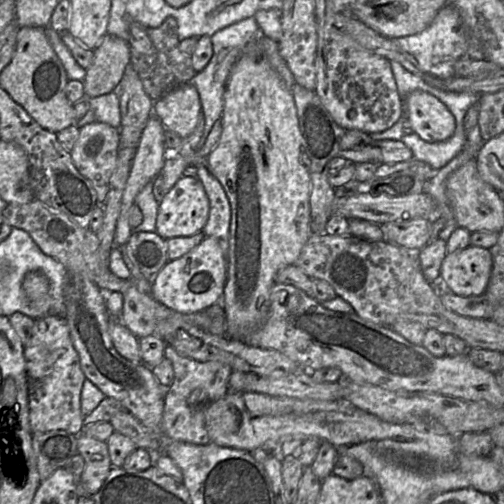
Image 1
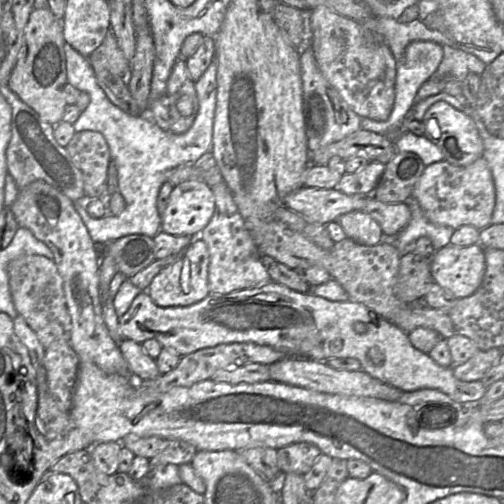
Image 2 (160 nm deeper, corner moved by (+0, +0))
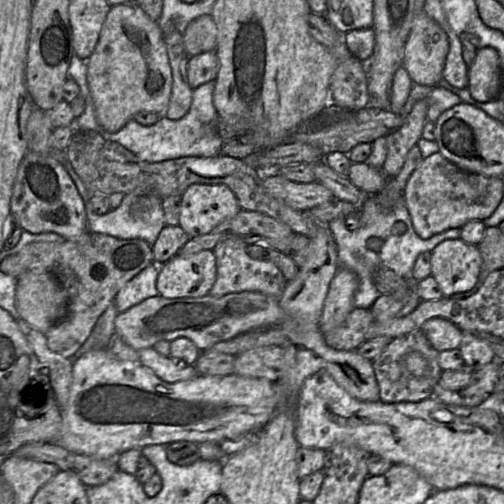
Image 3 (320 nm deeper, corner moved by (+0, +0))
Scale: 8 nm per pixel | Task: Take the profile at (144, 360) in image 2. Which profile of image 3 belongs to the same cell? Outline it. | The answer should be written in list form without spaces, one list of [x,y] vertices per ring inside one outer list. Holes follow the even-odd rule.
[[[153,348],[139,351],[138,357],[139,364],[152,370],[155,375],[167,383],[186,381],[199,375],[195,364],[188,365],[170,356],[162,356]]]

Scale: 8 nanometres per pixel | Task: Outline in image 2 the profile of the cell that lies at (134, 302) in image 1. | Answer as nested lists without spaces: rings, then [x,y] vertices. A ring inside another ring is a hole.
[[[269,282],[261,287],[243,289],[229,294],[209,294],[203,300],[189,306],[159,307],[148,293],[140,292],[126,313],[119,318],[119,329],[123,338],[143,343],[156,339],[163,348],[175,351],[181,357],[202,348],[227,343],[255,343],[271,346],[286,352],[292,357],[317,361],[331,358],[355,358],[361,363],[361,370],[405,392],[420,389],[437,389],[456,402],[475,403],[486,393],[487,387],[479,381],[465,382],[454,376],[452,367],[438,365],[427,353],[416,349],[409,340],[408,333],[369,310],[364,304],[353,300],[330,301],[311,292],[300,293],[278,283]],[[355,324],[366,324],[366,330],[359,333]]]

